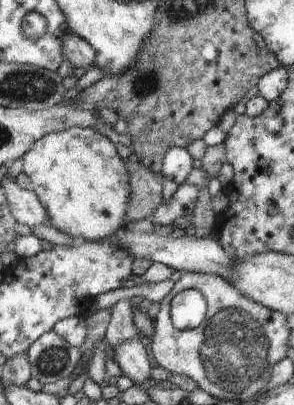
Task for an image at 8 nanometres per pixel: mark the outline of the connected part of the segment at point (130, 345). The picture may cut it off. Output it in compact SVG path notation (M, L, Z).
M132 339L125 341L118 349L114 349L117 365L121 371L128 377L134 384L139 386L142 382L152 379L150 362L146 349L140 339Z

